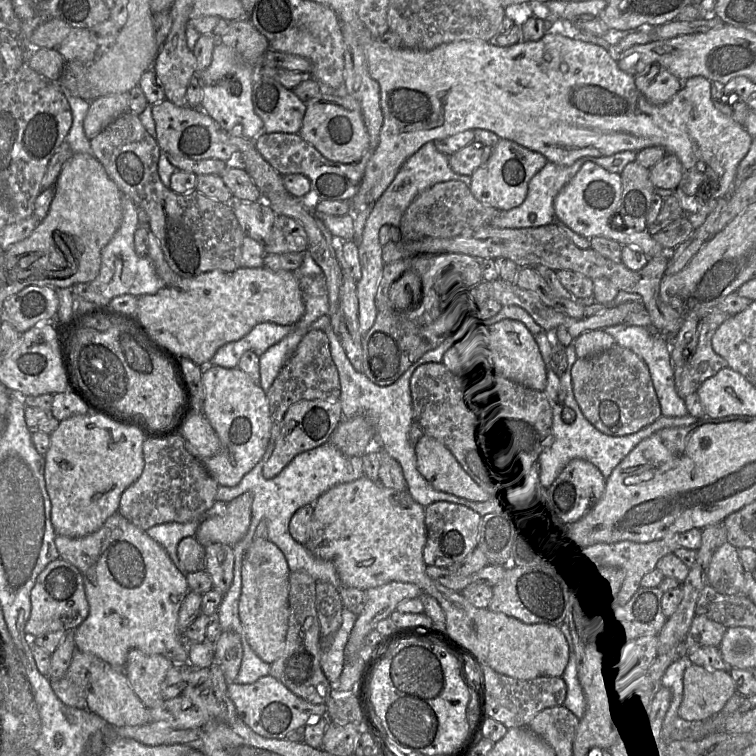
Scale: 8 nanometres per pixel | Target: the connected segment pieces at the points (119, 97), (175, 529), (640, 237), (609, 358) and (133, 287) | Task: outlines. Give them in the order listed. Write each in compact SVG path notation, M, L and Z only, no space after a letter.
M128 93L102 96L90 101L83 124L86 137L89 140L94 138L114 119L128 112L128 108Z
M199 520L186 523L169 522L152 526L146 533L164 547L175 566L185 574L185 567L177 556L177 546L183 538L194 537L199 524Z
M586 162L554 198L555 221L586 239L602 237L622 246L639 248L649 259L664 254L662 246L646 230L632 233L616 230L611 223L611 216L617 211L620 199L620 174L610 173L593 162Z
M615 344L587 358L578 358L570 370L574 398L583 416L601 433L624 436L650 425L661 416L649 369L631 350Z
M122 196L122 223L109 243L101 251L101 267L98 276L90 282L91 288L111 300L121 295L136 297L155 294L166 287L164 281L156 274L148 256L139 256L134 248L134 233L139 226L138 207L128 196Z

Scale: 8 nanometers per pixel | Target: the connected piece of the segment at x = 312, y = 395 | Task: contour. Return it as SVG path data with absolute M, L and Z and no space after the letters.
M308 330L297 349L282 367L278 376L266 393L273 436L279 436L280 425L285 412L300 400L336 400L340 396L338 370L331 358L329 340L322 330Z

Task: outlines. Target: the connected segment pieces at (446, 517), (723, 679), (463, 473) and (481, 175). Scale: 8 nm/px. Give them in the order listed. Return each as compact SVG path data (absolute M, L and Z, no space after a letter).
M436 501L425 507L427 541L423 560L427 566L449 567L471 553L478 544L482 516L471 508L448 501Z
M690 665L683 674L683 697L678 718L685 722L712 718L735 694L735 684L729 671Z
M424 434L414 445L414 450L418 471L434 489L471 501L486 501L495 496L478 479L471 476L452 452L435 438Z
M500 139L493 147L488 160L471 174L469 189L482 204L497 210L511 210L524 201L530 180L547 162L547 159L540 153L515 142Z

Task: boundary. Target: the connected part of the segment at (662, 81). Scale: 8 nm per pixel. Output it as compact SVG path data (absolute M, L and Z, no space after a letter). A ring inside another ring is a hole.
M651 64L635 76L635 86L653 104L669 101L682 87L682 81L659 64Z

